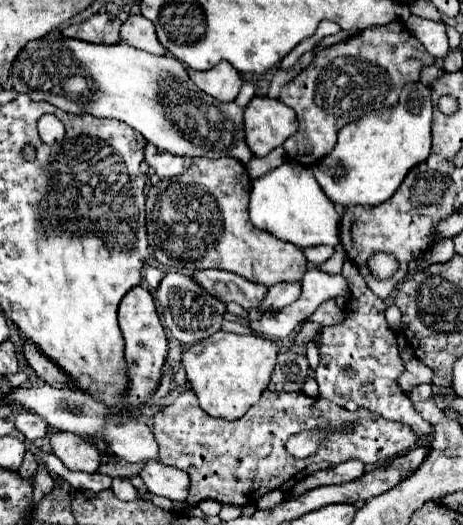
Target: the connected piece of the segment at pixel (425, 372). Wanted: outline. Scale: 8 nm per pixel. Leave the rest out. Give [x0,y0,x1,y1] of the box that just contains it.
[397,358,433,392]

